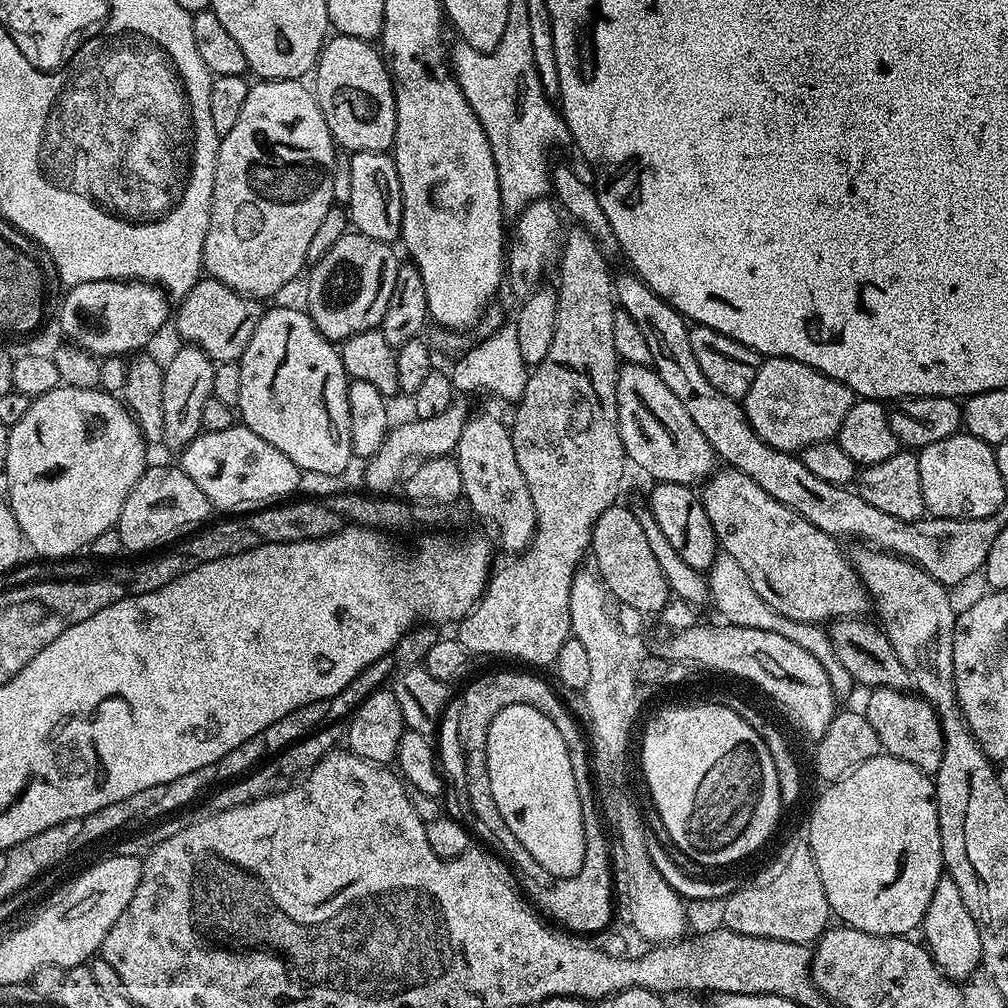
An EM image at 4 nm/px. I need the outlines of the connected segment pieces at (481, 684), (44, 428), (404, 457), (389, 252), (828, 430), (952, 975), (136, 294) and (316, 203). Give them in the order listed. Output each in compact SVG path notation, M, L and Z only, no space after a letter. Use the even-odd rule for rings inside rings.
M520 671L524 672L488 672L485 676L478 677L477 680L469 679L463 685L463 688L465 687L464 697L460 700L460 713L456 716L456 732L460 735L458 747L464 753L466 762L466 794L470 794L472 808L484 808L484 812L488 812L488 808L498 808L494 803L494 794L490 790L490 774L486 771L484 739L488 736L490 722L494 722L494 718L506 706L525 704L546 714L546 718L550 718L554 726L558 726L562 734L562 742L566 742L566 750L570 754L570 766L574 770L574 786L578 786L578 798L582 806L582 822L586 834L586 858L582 858L582 870L578 870L578 874L565 880L556 880L549 887L529 883L527 895L531 903L549 921L557 920L557 922L552 922L559 925L561 929L572 934L584 934L580 932L600 934L609 927L607 924L612 920L614 862L612 866L612 852L608 849L608 836L604 833L603 822L600 821L602 809L598 803L598 788L594 783L593 765L590 763L590 744L584 741L584 736L580 733L579 722L568 713L567 706L556 697L555 690L546 681L531 676L528 673L531 671Z
M61 386L35 397L26 415L8 429L6 466L2 470L8 475L6 499L21 528L23 543L40 555L37 557L52 562L59 556L83 553L98 534L116 527L134 482L142 478L149 463L147 450L136 419L119 395L100 388Z
M464 398L453 399L452 405L443 414L435 418L422 418L421 420L409 418L405 424L400 424L389 431L388 437L382 446L372 456L367 457L364 468L363 487L372 494L388 494L391 488L401 483L400 467L403 464L411 465L413 462L429 460L435 456L447 456L455 453L463 427L470 417L470 410ZM462 399L462 400L460 400Z
M349 230L342 238L338 238L338 242L334 242L334 246L330 246L330 250L326 250L326 254L317 264L311 265L307 273L309 276L306 311L316 329L327 340L343 342L349 340L354 334L360 334L362 330L379 328L386 314L386 305L390 303L390 293L394 290L394 278L398 278L398 270L402 263L401 257L396 257L396 252L392 248L395 247L391 243Z
M770 356L761 359L758 374L746 390L744 413L758 438L779 452L799 453L811 444L831 441L858 397L842 382L797 360Z
M950 875L941 876L938 886L934 886L930 906L926 906L923 932L922 940L932 954L932 961L949 980L965 982L964 980L970 979L976 971L981 971L984 951L976 919L970 914L970 910L966 910L966 902L962 902L962 890L958 890L958 882L954 882Z
M99 280L98 282L82 282L71 285L67 289L64 301L60 304L60 328L67 339L84 348L97 358L106 356L127 357L129 354L139 353L156 335L164 323L169 323L170 297L164 289L156 284L147 284L145 280Z
M260 80L253 83L246 94L246 103L242 106L242 115L238 117L238 123L230 129L230 134L220 137L220 149L216 155L214 186L212 187L212 213L210 214L210 226L206 230L206 242L204 243L203 271L211 279L230 286L243 296L253 298L272 296L275 292L282 291L300 271L303 273L308 264L310 241L314 238L319 224L322 223L322 218L326 218L326 214L334 206L332 199L334 174L332 169L336 166L338 145L326 126L326 118L318 106L315 95L309 89L307 92L302 85L303 83L300 80Z

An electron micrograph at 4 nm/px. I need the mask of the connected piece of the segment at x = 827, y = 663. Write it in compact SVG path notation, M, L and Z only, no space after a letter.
M717 551L716 560L706 575L710 604L711 607L714 606L720 611L719 619L721 621L743 628L770 630L774 634L782 634L782 638L790 638L790 642L798 642L798 646L802 646L802 650L814 654L814 658L818 658L818 662L822 662L822 670L826 670L826 674L830 678L830 686L836 691L837 697L844 698L844 695L854 688L850 670L846 670L846 666L842 666L842 662L838 662L838 658L834 654L831 635L821 625L803 624L778 614L778 610L771 608L758 594L758 590L754 590L754 586L750 586L750 578L746 578L746 570L742 570L742 566L738 566L738 562L734 562L734 558L730 558L728 552Z

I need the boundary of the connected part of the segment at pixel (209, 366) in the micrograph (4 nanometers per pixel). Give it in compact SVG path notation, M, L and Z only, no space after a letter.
M180 346L163 365L162 382L162 426L164 427L163 447L183 450L202 431L202 406L213 399L214 370L216 364L195 346Z

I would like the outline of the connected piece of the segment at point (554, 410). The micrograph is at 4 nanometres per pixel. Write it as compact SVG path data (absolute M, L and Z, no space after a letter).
M572 226L572 229L569 230L568 233L565 231L562 236L562 243L558 248L558 256L560 252L560 285L555 285L555 291L557 296L557 317L554 320L554 336L551 339L550 348L548 349L546 356L540 362L540 364L535 365L531 369L530 375L528 377L528 381L526 382L525 393L522 394L519 403L515 405L514 410L516 410L516 417L513 418L512 422L510 420L510 431L513 440L513 448L514 448L514 456L518 462L518 469L521 470L522 474L525 476L526 486L529 487L530 498L533 499L534 504L534 514L536 515L536 533L535 536L532 537L531 543L525 548L522 552L519 553L515 557L516 560L513 564L508 564L504 569L499 572L499 570L493 571L491 573L490 579L488 581L487 588L484 589L484 595L480 597L480 601L476 603L476 605L472 608L472 611L468 613L467 616L464 617L463 620L459 621L458 628L460 628L460 633L458 633L458 639L460 645L464 647L465 650L469 652L473 657L476 656L505 656L508 660L521 660L521 665L524 666L532 666L528 664L548 664L548 666L555 665L556 659L558 658L558 650L562 650L562 642L566 642L570 639L570 633L572 631L572 623L570 622L570 586L572 585L572 577L576 575L578 571L578 565L576 563L579 562L583 556L586 556L586 553L589 551L591 542L592 542L592 531L594 530L594 526L598 522L598 518L606 511L606 509L612 507L613 504L617 503L621 499L620 497L620 483L624 480L624 464L626 465L626 457L624 454L624 447L622 446L622 434L618 430L618 410L616 409L616 374L618 371L618 357L614 348L614 339L613 339L613 323L614 323L614 314L618 309L618 305L614 299L614 276L613 273L608 273L608 264L610 264L609 257L604 255L603 250L598 246L598 242L592 237L589 232L585 228L579 226Z

